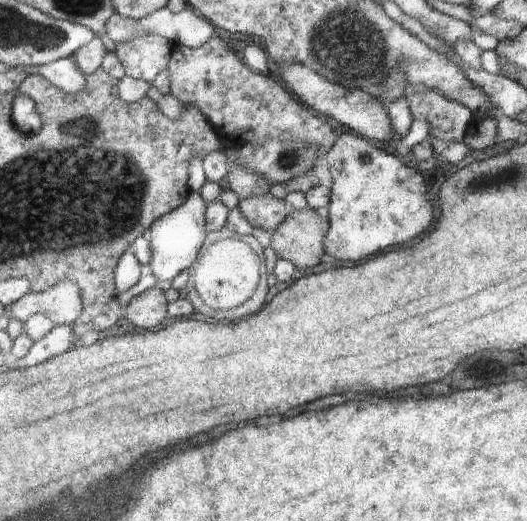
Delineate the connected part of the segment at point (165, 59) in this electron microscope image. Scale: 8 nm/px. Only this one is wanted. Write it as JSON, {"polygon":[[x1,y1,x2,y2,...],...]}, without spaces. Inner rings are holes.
{"polygon":[[147,35,144,37,134,38,126,43,116,45,117,56,121,59,126,73,129,76,148,80,150,83,157,78,157,74,164,68,168,68,170,58,175,45,161,35]]}

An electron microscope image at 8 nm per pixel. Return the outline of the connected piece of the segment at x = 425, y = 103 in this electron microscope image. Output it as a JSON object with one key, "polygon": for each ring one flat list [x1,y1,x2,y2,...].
{"polygon":[[411,88,407,95,414,118,425,117,431,125,430,137,463,141,475,113,464,104,448,99,437,89]]}

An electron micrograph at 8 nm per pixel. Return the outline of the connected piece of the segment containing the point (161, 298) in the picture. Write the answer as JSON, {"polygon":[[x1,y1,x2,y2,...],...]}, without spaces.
{"polygon":[[155,286,147,289,129,302,125,310,125,321,145,330,157,328,165,324,169,304,165,291,161,288]]}

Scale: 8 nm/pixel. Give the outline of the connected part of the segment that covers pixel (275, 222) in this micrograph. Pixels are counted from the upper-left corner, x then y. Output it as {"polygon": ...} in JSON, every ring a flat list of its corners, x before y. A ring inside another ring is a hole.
{"polygon":[[270,193,240,199,239,209,254,227,270,233,274,233,296,210,285,199,278,199]]}

